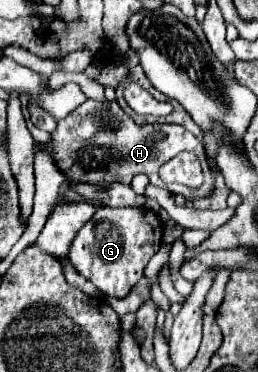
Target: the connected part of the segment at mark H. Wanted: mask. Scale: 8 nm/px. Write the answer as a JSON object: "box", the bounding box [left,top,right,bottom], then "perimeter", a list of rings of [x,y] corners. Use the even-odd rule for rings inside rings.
{"box":[39,100,213,200],"perimeter":[[[85,100],[75,112],[71,112],[67,118],[57,122],[57,128],[51,134],[49,144],[39,144],[43,150],[47,150],[55,162],[55,166],[71,180],[71,182],[125,182],[129,184],[135,174],[147,174],[153,186],[167,188],[173,195],[180,194],[187,200],[194,197],[204,198],[211,196],[213,192],[213,178],[209,172],[209,165],[205,150],[201,142],[187,132],[183,126],[177,124],[135,124],[115,102],[109,104],[109,100]],[[189,150],[197,154],[204,170],[204,182],[201,188],[179,189],[178,184],[163,184],[159,178],[159,168],[179,152]],[[111,160],[117,162],[111,172],[105,172],[105,164]]]}

